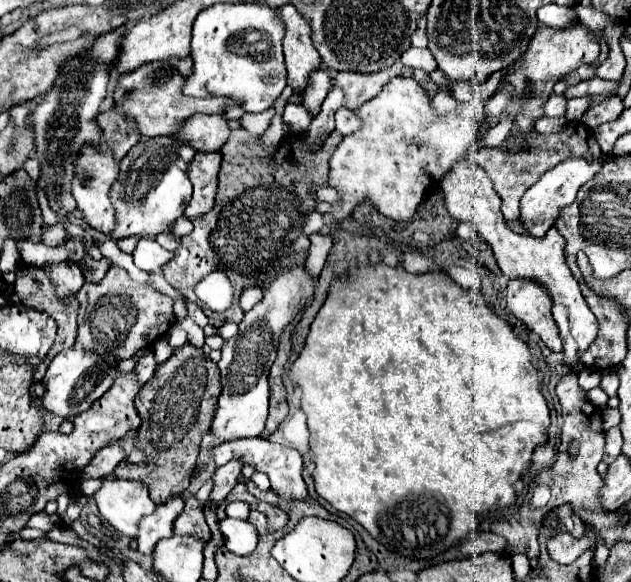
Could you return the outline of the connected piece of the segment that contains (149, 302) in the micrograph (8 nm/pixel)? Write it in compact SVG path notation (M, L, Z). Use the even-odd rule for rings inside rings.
M111 266L99 284L85 282L77 294L79 300L79 328L77 344L83 350L115 354L117 358L131 358L139 348L153 344L161 338L167 328L175 322L173 298L155 292L147 284L137 284L131 280L127 270ZM107 296L127 296L129 300L107 300Z

